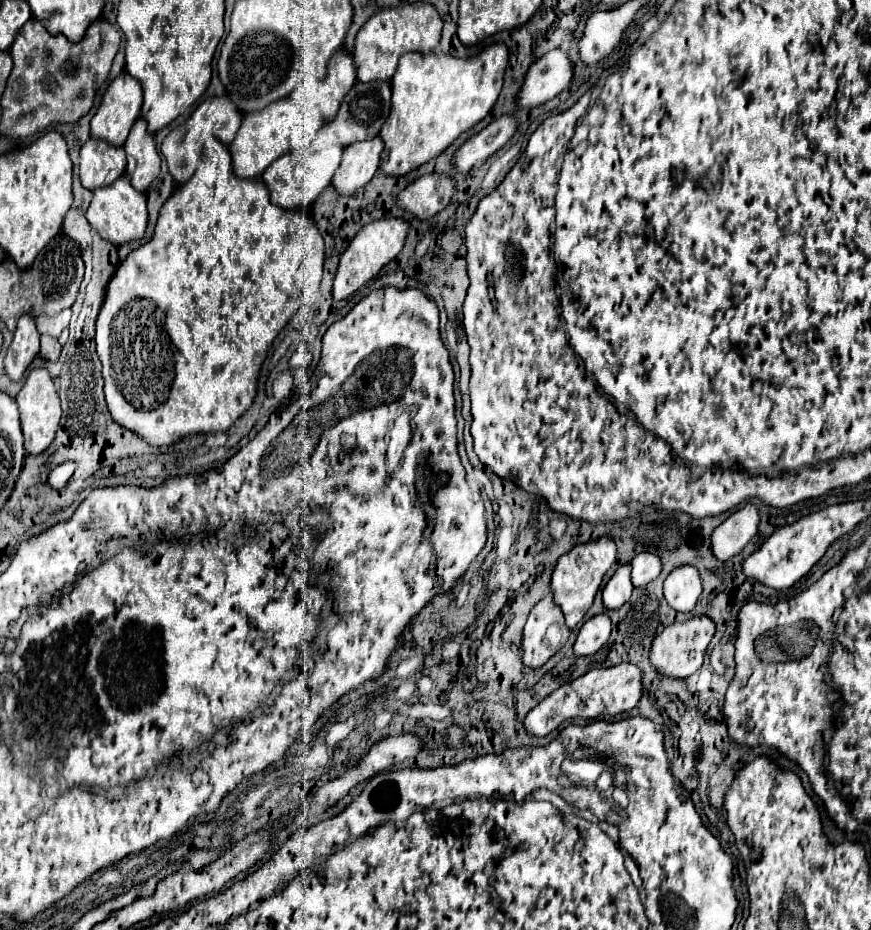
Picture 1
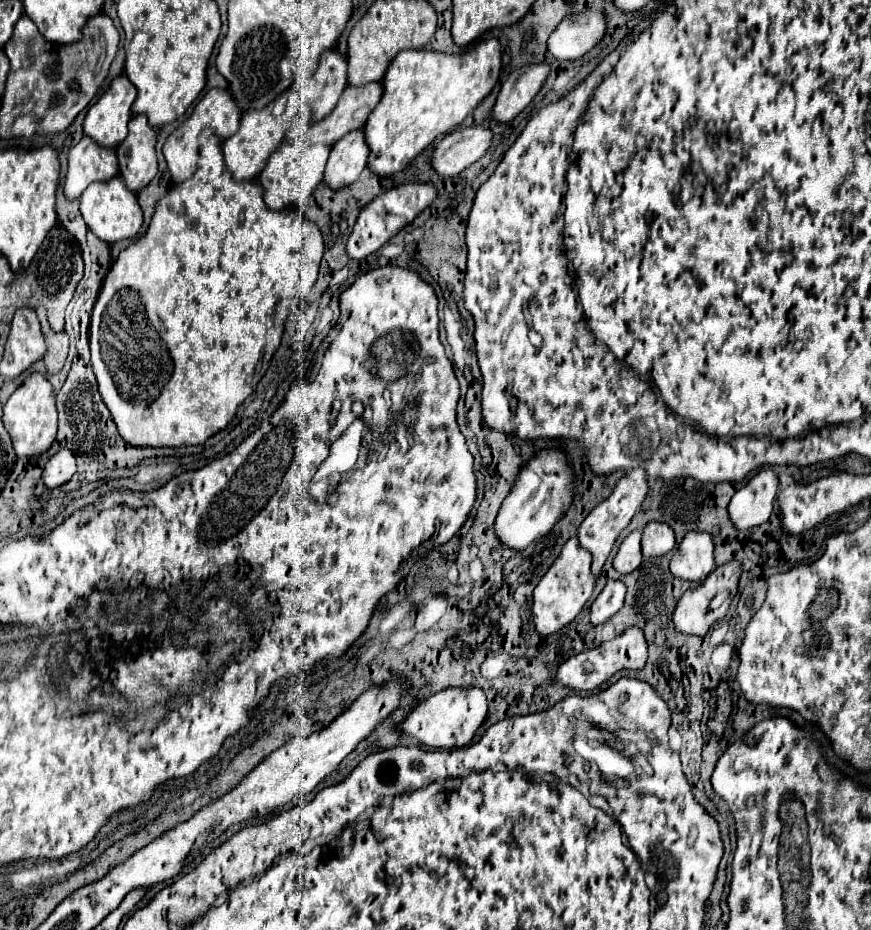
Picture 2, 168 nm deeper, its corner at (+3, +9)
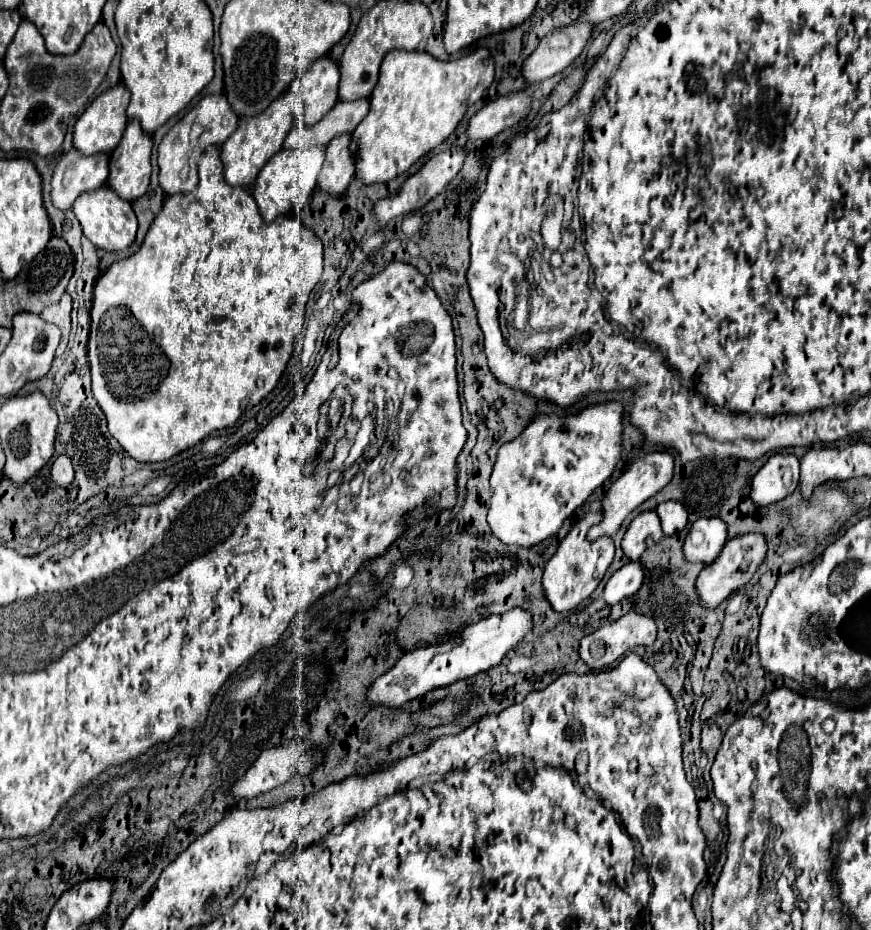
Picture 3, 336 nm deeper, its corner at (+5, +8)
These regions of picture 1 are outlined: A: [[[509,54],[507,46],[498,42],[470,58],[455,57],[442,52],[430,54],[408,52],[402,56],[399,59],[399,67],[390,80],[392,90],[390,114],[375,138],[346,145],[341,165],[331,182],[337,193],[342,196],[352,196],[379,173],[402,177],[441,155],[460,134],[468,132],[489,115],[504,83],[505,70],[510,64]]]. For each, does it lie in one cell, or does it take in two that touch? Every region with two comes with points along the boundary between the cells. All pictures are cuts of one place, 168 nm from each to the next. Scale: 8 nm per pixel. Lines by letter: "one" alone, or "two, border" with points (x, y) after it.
A: two, border (378, 134), (383, 143), (382, 152), (379, 156), (379, 172)

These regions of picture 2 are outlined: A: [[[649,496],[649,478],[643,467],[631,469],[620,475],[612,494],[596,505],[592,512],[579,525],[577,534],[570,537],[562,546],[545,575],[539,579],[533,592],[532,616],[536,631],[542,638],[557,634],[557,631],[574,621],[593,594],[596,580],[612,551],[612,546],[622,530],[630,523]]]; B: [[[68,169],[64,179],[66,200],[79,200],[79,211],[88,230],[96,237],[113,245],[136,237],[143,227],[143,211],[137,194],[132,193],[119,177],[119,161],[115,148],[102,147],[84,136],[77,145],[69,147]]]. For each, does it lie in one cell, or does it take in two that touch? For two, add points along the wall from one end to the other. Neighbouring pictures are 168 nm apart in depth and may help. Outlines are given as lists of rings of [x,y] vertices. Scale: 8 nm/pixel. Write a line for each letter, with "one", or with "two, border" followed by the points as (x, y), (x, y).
A: two, border (577, 534), (579, 542), (591, 555), (590, 566), (597, 576)
B: two, border (118, 176), (92, 182), (81, 193), (78, 197), (79, 199)

